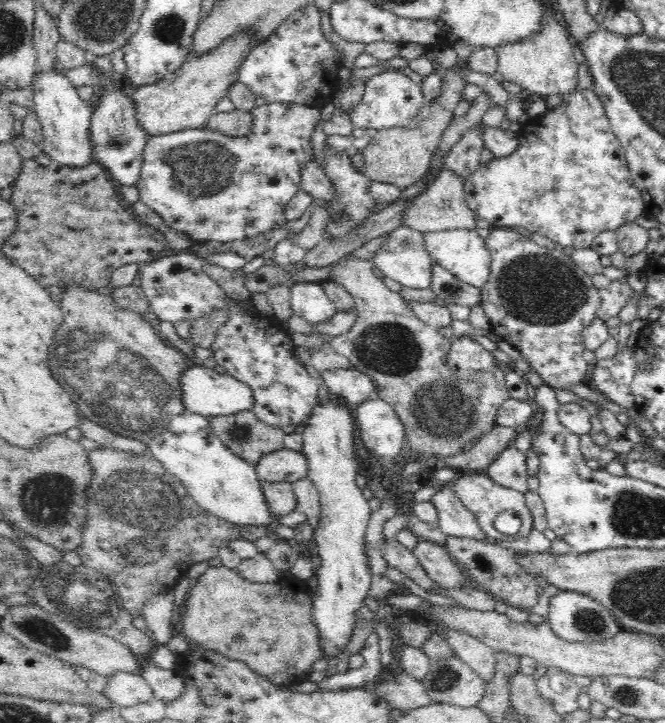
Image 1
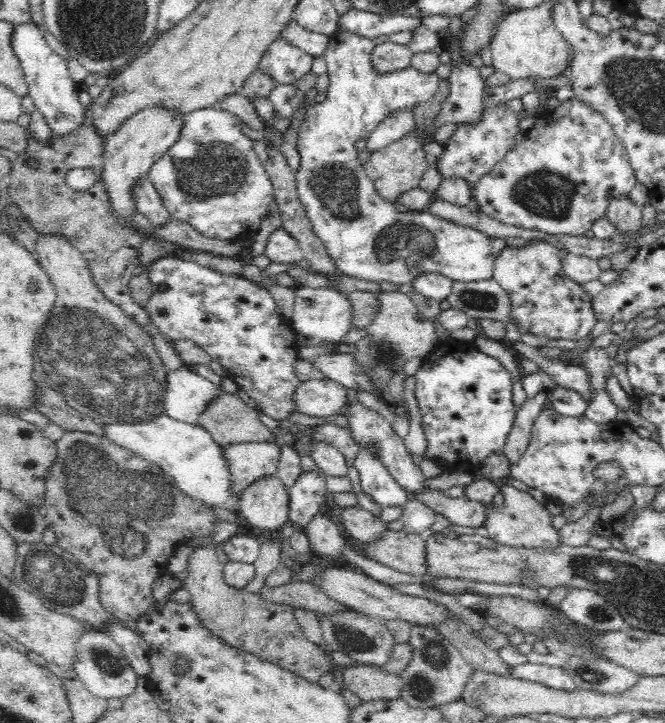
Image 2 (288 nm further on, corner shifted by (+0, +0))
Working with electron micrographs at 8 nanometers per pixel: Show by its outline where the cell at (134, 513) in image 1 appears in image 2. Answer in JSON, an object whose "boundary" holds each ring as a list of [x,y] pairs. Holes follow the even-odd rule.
{"boundary":[[[82,430],[64,432],[64,436],[56,440],[56,458],[46,470],[42,508],[48,528],[56,534],[58,548],[76,562],[82,562],[88,572],[98,574],[98,598],[102,608],[128,626],[138,622],[150,608],[156,606],[152,586],[160,574],[168,572],[168,554],[172,554],[172,550],[184,544],[190,536],[210,534],[216,522],[214,514],[204,508],[202,502],[184,494],[158,464],[128,452],[104,434],[98,436]]]}

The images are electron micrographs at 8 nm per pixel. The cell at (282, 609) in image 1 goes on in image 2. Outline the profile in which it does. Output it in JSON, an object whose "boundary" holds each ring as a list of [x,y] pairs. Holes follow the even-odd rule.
{"boundary":[[[210,544],[196,546],[188,556],[186,578],[180,584],[190,592],[192,596],[190,602],[194,604],[194,612],[198,614],[202,626],[212,630],[232,648],[258,654],[262,660],[274,662],[294,672],[296,676],[302,676],[318,684],[320,676],[324,676],[328,668],[334,668],[332,658],[306,640],[304,630],[296,624],[292,616],[292,606],[274,604],[262,600],[258,594],[228,586],[224,580],[224,564],[220,564],[216,550],[218,546],[210,546]]]}

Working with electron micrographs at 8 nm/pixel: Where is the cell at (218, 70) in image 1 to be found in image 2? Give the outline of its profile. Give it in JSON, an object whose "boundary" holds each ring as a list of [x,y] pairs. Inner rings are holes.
{"boundary":[[[148,108],[124,122],[124,126],[114,136],[106,138],[106,148],[102,154],[104,168],[98,180],[102,180],[102,188],[110,200],[110,218],[114,218],[120,226],[134,226],[134,216],[138,214],[134,190],[140,180],[150,174],[150,168],[156,166],[156,162],[160,162],[160,158],[164,158],[164,154],[180,140],[180,126],[182,114],[174,116],[162,108]]]}

